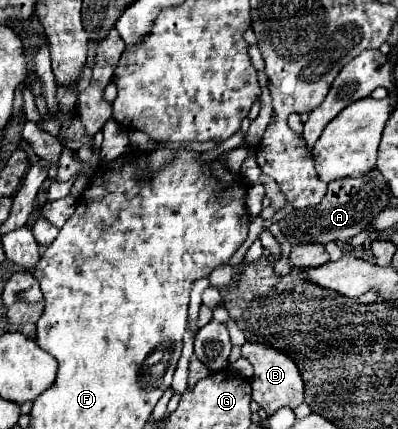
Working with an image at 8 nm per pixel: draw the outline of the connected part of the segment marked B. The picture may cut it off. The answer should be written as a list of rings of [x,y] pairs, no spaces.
[[[245,343],[243,345],[243,357],[253,365],[253,371],[255,371],[253,401],[257,401],[267,413],[273,413],[281,407],[295,409],[297,405],[303,403],[305,383],[303,383],[303,377],[301,377],[301,371],[299,371],[297,363],[287,353],[283,353],[283,351],[279,351],[271,345]]]

